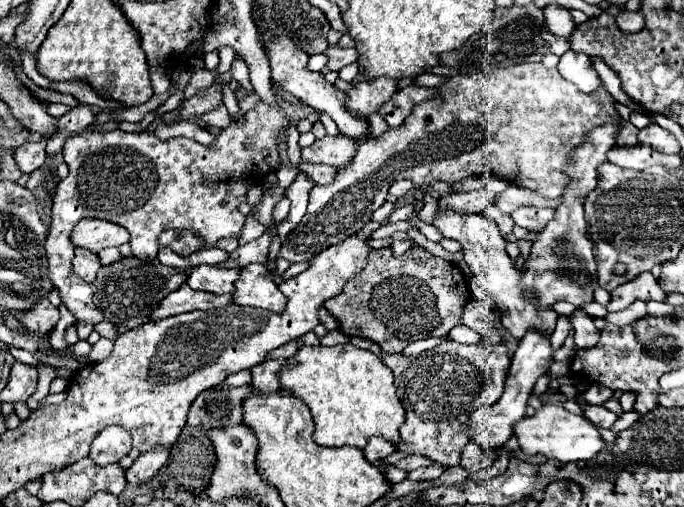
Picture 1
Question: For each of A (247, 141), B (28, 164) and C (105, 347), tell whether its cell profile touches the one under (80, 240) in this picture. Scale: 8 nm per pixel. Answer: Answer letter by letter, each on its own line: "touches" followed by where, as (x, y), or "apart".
A: touches (99, 219)
B: apart
C: apart

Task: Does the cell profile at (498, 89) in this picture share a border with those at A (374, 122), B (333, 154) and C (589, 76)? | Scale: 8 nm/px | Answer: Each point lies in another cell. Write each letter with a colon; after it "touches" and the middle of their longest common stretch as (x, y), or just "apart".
A: touches (379, 136)
B: touches (351, 158)
C: touches (574, 85)

